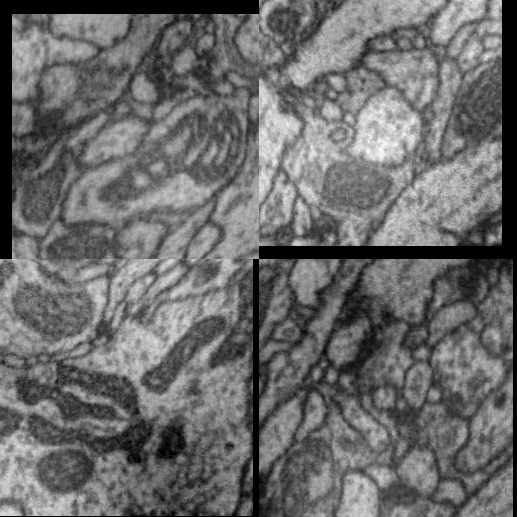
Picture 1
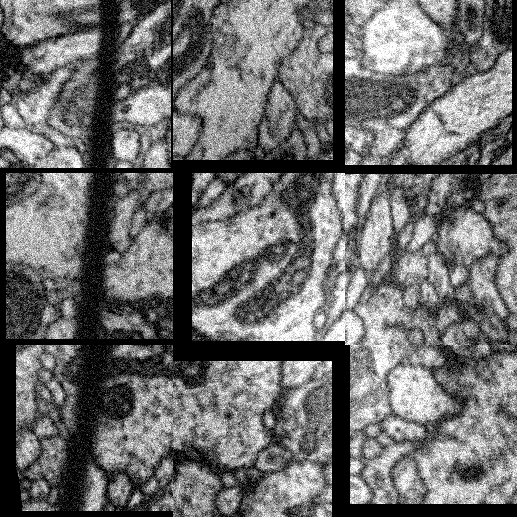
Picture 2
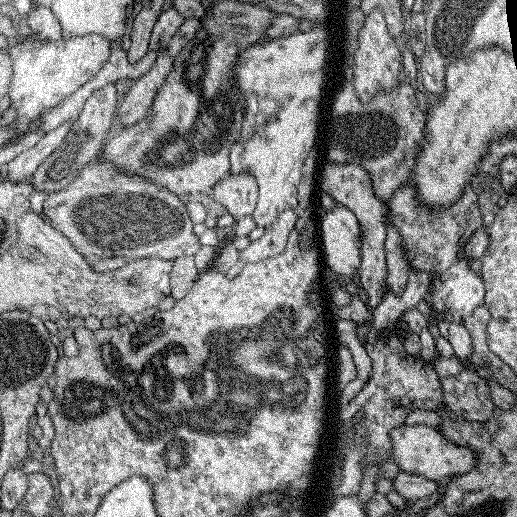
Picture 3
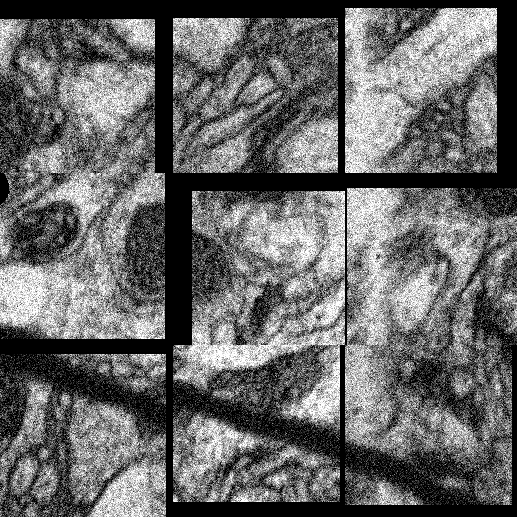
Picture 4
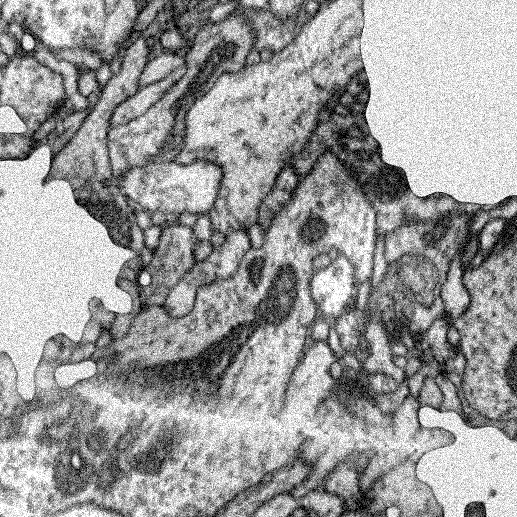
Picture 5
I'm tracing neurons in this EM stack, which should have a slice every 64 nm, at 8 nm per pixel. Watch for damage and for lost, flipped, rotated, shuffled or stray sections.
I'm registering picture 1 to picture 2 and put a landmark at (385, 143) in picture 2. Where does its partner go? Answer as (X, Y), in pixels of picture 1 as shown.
(368, 231)

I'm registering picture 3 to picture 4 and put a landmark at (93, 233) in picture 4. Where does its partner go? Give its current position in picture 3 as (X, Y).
(28, 226)

